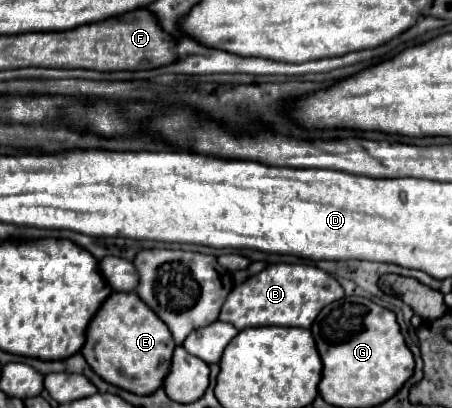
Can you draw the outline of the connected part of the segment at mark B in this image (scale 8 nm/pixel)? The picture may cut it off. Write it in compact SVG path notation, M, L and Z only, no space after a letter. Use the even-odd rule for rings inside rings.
M272 263L266 269L262 269L258 275L248 277L244 283L236 285L230 291L218 319L232 323L238 331L246 327L262 327L262 325L308 329L322 307L342 297L344 297L344 291L340 283L330 273L318 267Z

